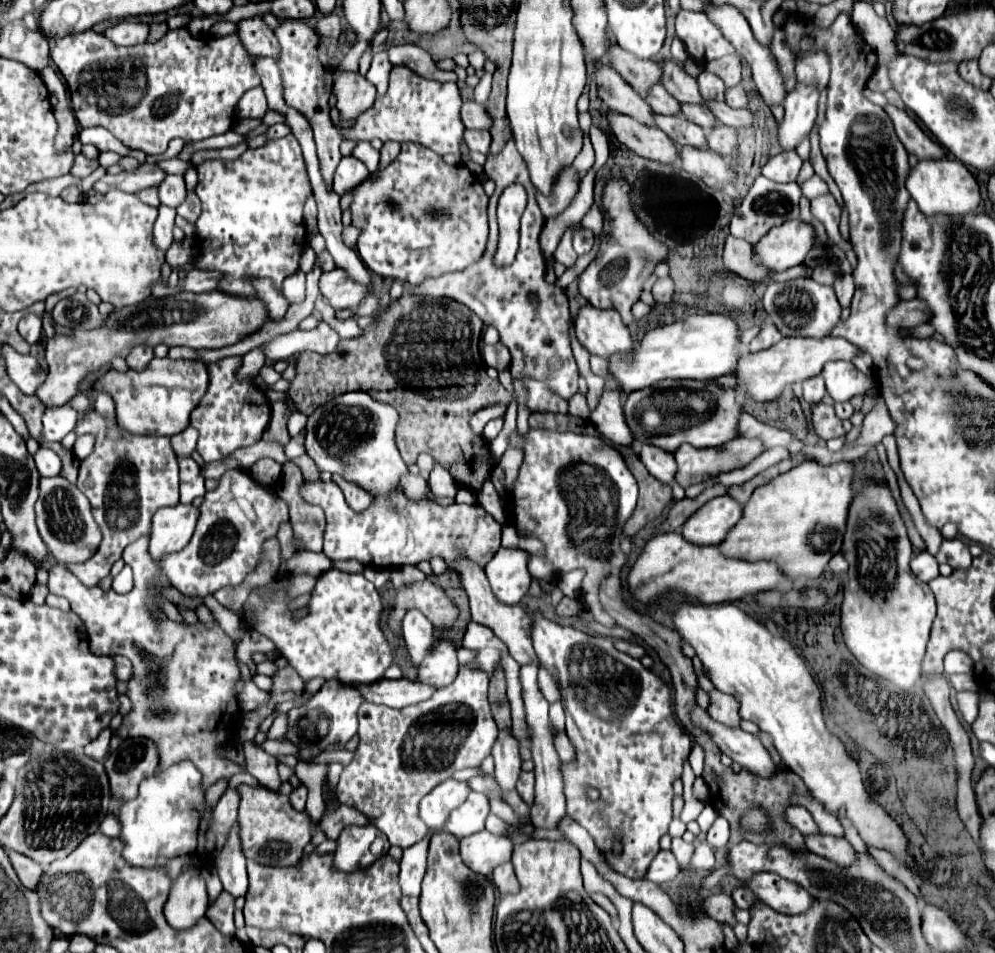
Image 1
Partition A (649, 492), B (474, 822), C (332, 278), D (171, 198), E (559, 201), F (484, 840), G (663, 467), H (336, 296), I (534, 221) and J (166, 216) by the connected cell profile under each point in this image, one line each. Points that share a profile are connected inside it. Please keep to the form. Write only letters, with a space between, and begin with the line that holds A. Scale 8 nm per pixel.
A
B
C H
D
E
F
G
I
J

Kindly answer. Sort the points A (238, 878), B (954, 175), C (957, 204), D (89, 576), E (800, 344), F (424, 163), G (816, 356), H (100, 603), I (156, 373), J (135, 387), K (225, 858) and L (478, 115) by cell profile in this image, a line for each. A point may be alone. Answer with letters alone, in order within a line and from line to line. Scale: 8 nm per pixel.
A K
B C
D
E G
F
H
I J
L

